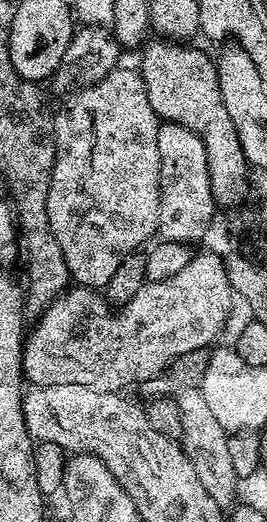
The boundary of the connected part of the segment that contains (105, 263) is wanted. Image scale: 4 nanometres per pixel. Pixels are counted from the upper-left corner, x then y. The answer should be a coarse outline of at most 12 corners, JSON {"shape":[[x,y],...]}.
{"shape":[[139,71],[54,120],[48,213],[103,289],[160,226],[161,121]]}

